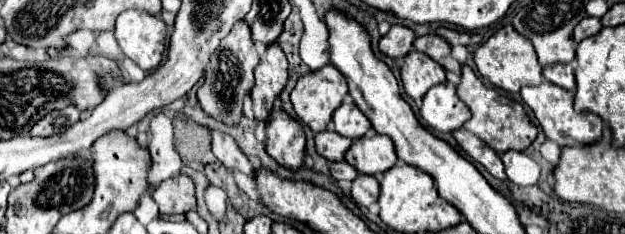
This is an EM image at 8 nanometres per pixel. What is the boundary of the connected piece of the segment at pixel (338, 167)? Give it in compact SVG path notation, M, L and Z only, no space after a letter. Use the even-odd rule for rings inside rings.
M338 161L338 163L332 163L330 165L330 173L336 181L354 181L358 171L350 165L346 165L346 161Z

